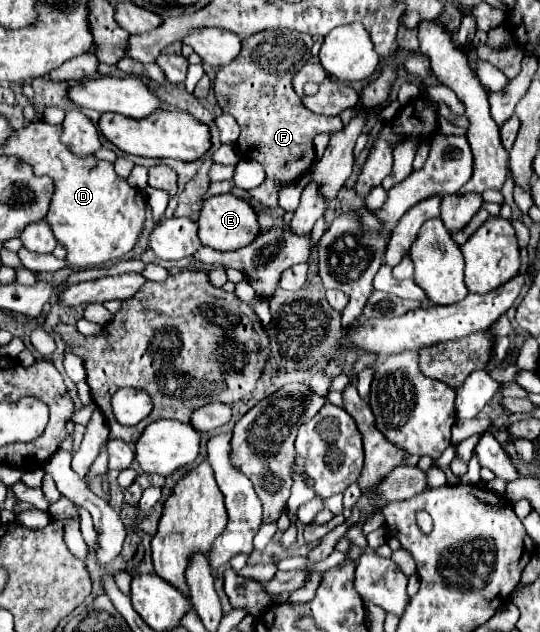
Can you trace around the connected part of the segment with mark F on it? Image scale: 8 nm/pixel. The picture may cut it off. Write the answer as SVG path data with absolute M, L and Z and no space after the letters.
M293 30L259 32L257 36L243 40L241 56L237 56L233 64L221 68L213 82L217 104L225 114L235 114L235 120L241 126L241 136L237 140L241 158L255 160L265 168L265 182L249 190L249 196L265 208L277 208L279 190L297 182L311 170L315 162L315 134L343 128L339 116L311 112L293 90L293 76L309 60L313 46L311 38L309 42L303 42L301 38L303 34Z

